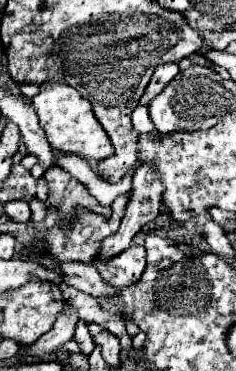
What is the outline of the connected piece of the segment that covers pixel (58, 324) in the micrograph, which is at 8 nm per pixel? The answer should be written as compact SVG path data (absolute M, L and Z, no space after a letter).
M65 301L61 313L57 315L53 327L49 329L47 335L43 335L39 341L35 341L33 345L29 345L25 349L23 355L45 355L45 353L51 353L55 351L59 345L67 343L69 339L73 339L75 335L75 327L77 327L77 311Z

